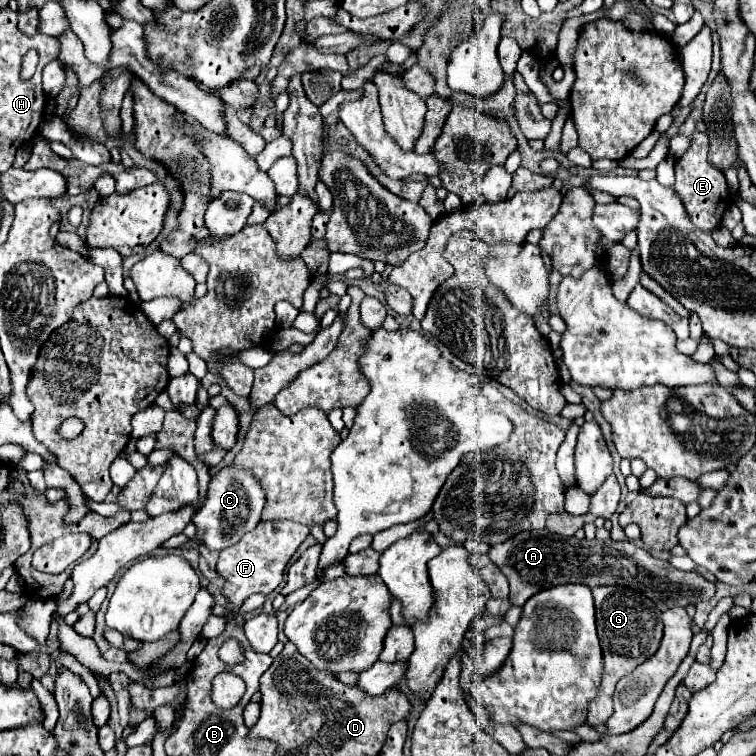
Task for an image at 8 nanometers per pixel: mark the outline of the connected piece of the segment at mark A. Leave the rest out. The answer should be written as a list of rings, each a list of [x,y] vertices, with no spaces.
[[[539,529],[513,535],[505,543],[493,545],[489,549],[489,557],[491,561],[495,561],[495,565],[499,565],[499,569],[509,579],[511,603],[517,607],[523,607],[531,595],[561,583],[583,583],[589,587],[627,585],[651,597],[661,611],[673,609],[673,605],[687,607],[689,603],[707,601],[715,595],[715,585],[705,577],[673,569],[667,561],[653,557],[649,551],[637,547],[633,541],[623,543],[617,543],[613,539],[577,541],[577,537],[565,537],[551,533],[549,529]]]

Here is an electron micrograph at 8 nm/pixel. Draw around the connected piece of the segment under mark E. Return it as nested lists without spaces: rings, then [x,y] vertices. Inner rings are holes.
[[[695,131],[691,147],[675,163],[675,187],[673,189],[679,195],[685,211],[689,213],[689,221],[697,229],[701,229],[705,233],[711,233],[715,227],[719,227],[721,215],[725,213],[725,209],[729,209],[731,199],[729,199],[729,189],[727,189],[723,173],[707,161],[707,153],[709,153],[709,137],[707,137],[707,133]]]

